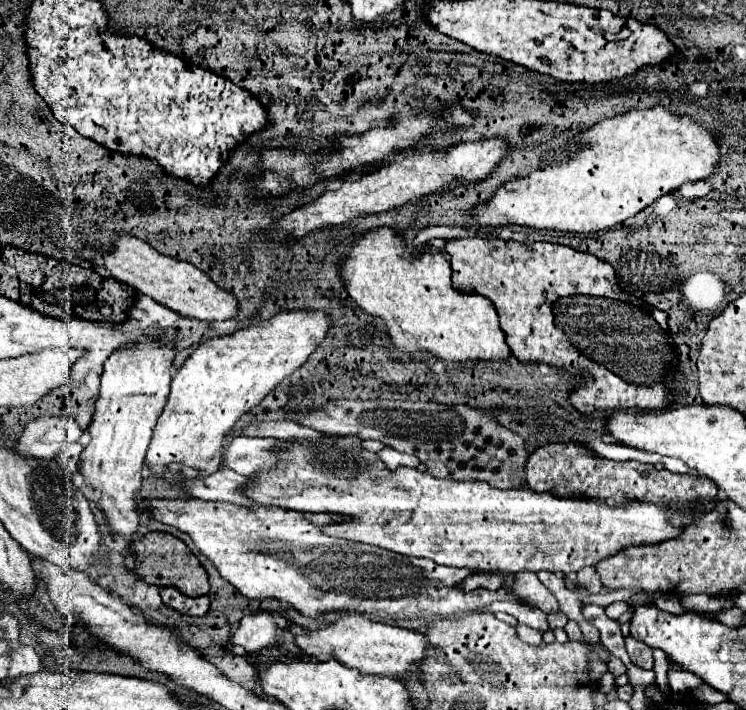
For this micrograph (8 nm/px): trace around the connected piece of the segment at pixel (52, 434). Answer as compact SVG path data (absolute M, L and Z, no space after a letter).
M41 416L25 424L17 450L33 458L55 458L83 436L83 428L71 416Z

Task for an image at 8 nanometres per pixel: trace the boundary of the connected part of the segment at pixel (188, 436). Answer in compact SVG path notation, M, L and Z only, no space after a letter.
M283 310L271 320L237 330L229 336L219 336L203 342L179 368L177 376L171 380L171 394L167 404L155 424L153 438L147 450L147 464L155 476L173 476L169 464L181 462L187 466L199 468L203 474L211 474L219 468L223 440L229 430L235 426L241 414L253 410L285 376L293 374L323 342L327 330L331 328L331 318L325 312L317 310Z

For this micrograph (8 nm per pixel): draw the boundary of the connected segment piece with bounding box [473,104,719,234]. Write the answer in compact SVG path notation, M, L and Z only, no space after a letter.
M657 104L655 108L649 108L649 110L629 110L627 114L621 114L621 116L609 118L609 120L603 120L603 122L595 124L593 128L589 128L587 132L579 134L575 140L579 144L583 144L583 146L581 146L581 150L573 158L569 158L567 162L553 162L551 166L547 166L547 168L543 168L539 172L533 172L527 178L519 178L515 182L507 182L505 186L501 186L493 194L493 198L487 204L477 206L473 214L477 216L479 224L483 224L483 226L497 226L497 224L513 222L513 224L519 224L519 226L531 226L531 228L539 228L539 230L545 228L545 230L563 230L563 232L577 232L577 234L581 234L581 232L603 232L603 230L607 230L607 228L611 228L611 226L615 226L619 222L625 222L627 218L639 214L643 208L647 208L649 204L653 204L663 194L677 190L681 184L709 178L715 172L717 164L719 164L719 138L715 134L707 132L705 128L701 128L691 116L677 116L677 114L669 112L667 108L663 108L661 104Z

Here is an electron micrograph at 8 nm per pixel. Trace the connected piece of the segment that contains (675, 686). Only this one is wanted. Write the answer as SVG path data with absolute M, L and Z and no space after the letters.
M669 668L667 670L667 678L669 678L669 686L675 694L685 694L685 692L691 692L693 688L697 688L701 684L701 680L691 674L691 672L685 672L685 670L677 670L677 668Z

